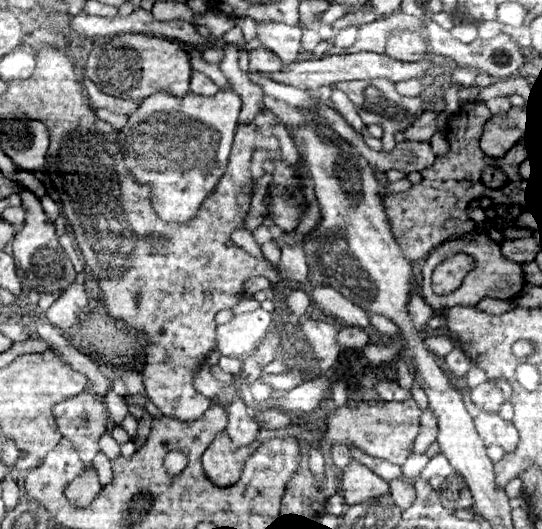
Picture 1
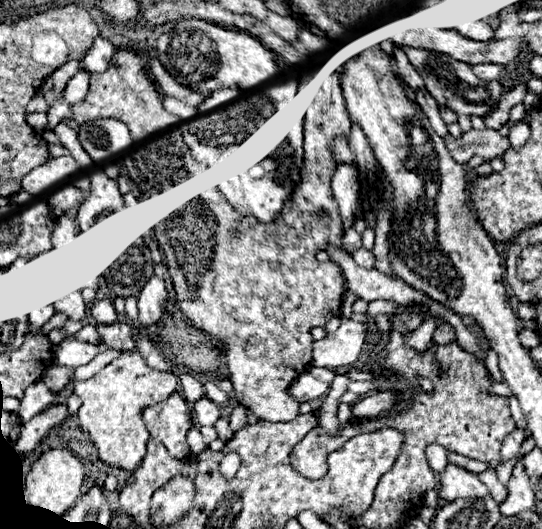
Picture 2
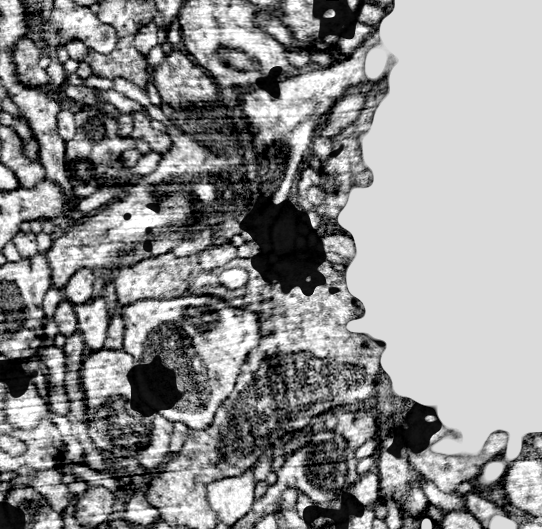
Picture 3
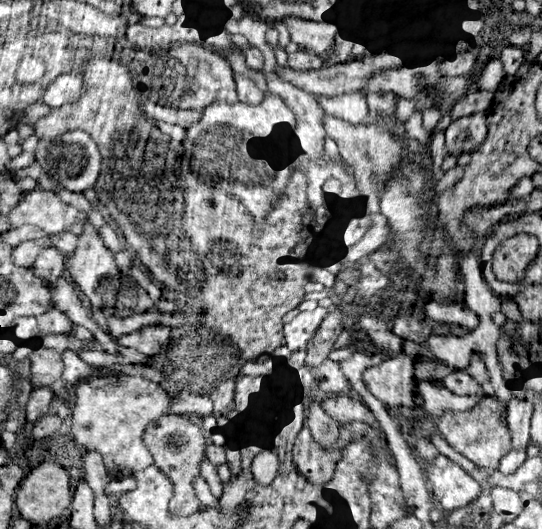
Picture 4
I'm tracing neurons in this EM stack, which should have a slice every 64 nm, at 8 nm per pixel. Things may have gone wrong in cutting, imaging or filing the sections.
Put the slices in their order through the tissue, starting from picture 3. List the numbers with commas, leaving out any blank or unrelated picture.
3, 2, 1, 4

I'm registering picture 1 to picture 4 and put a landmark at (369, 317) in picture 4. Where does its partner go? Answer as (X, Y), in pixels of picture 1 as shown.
(314, 327)

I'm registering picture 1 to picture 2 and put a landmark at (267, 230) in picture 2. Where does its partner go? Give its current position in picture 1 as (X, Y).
(186, 235)

